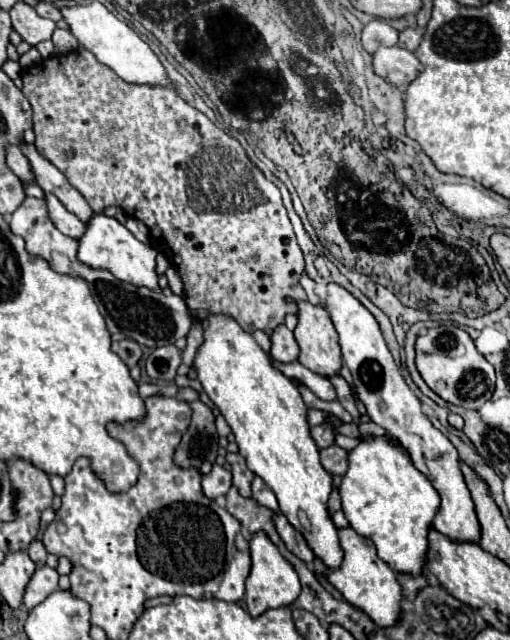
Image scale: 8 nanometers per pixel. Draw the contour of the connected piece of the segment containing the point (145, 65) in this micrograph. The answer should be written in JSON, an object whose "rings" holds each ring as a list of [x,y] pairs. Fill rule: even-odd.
{"rings":[[[90,2],[90,4],[76,4],[76,6],[64,6],[60,8],[62,18],[68,24],[68,30],[76,36],[82,48],[92,52],[102,64],[110,66],[122,80],[130,84],[162,84],[172,86],[160,60],[150,50],[150,46],[124,22],[120,22],[104,4]]]}

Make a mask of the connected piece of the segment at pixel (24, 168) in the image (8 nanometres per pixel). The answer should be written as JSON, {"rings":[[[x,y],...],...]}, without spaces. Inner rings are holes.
{"rings":[[[8,144],[6,146],[6,164],[8,168],[24,182],[32,182],[34,176],[32,176],[32,168],[28,168],[28,158],[20,152],[18,146],[14,144]]]}

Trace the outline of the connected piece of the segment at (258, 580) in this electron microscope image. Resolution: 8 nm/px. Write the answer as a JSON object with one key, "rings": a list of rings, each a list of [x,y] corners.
{"rings":[[[260,530],[250,536],[250,554],[252,554],[252,570],[246,580],[246,604],[248,612],[252,616],[260,616],[268,608],[280,608],[280,606],[290,606],[292,600],[300,594],[300,580],[292,564],[280,554],[278,546]]]}

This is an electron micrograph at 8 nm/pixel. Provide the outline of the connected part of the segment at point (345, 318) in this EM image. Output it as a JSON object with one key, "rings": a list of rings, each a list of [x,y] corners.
{"rings":[[[328,284],[326,308],[332,316],[334,328],[338,332],[338,344],[342,350],[342,360],[350,368],[354,386],[360,402],[366,406],[368,416],[382,426],[390,436],[398,438],[410,452],[414,464],[428,476],[432,486],[440,494],[440,508],[434,514],[434,528],[456,542],[478,542],[480,540],[480,524],[474,512],[474,502],[470,498],[470,490],[460,472],[458,452],[452,442],[432,426],[432,422],[422,414],[420,400],[404,382],[394,358],[382,338],[380,326],[376,318],[344,288],[338,284]]]}

